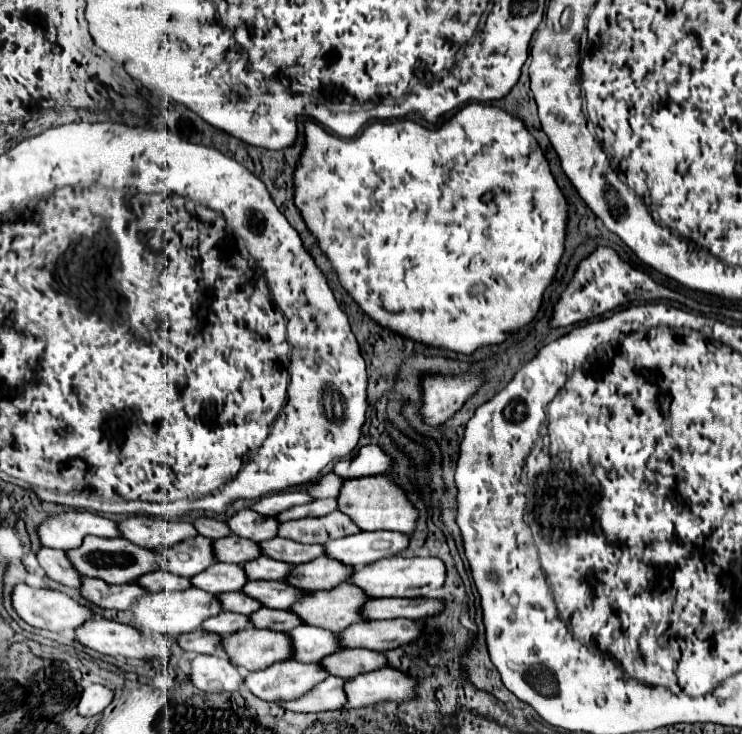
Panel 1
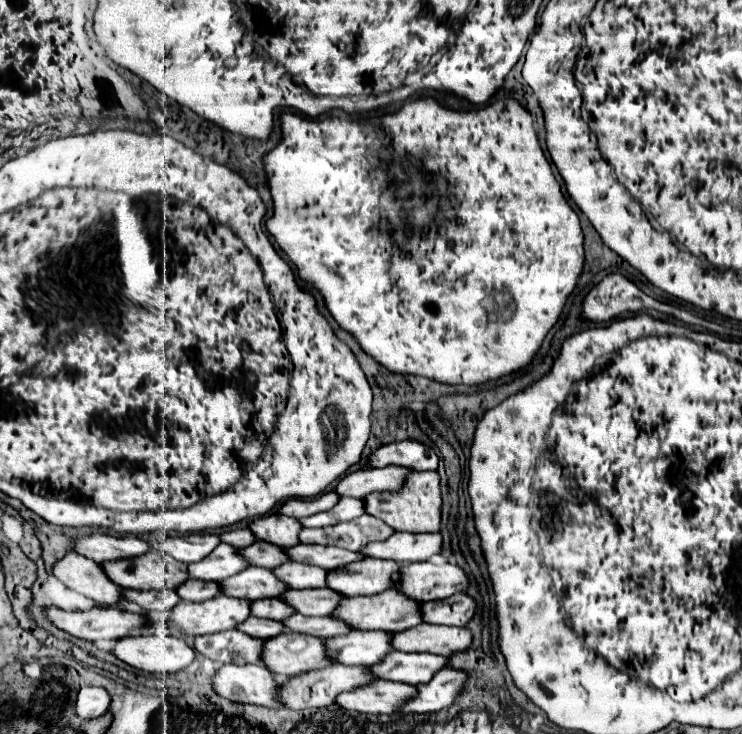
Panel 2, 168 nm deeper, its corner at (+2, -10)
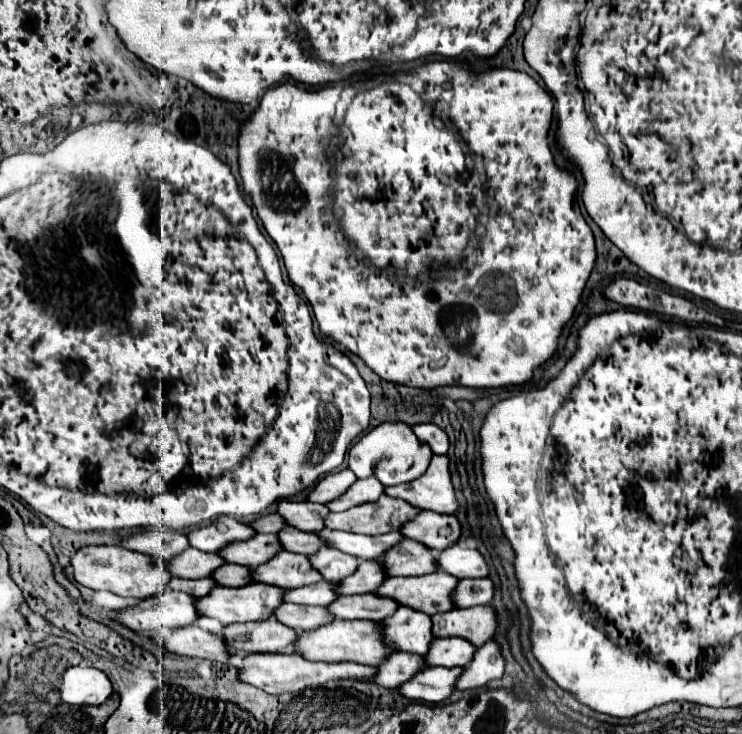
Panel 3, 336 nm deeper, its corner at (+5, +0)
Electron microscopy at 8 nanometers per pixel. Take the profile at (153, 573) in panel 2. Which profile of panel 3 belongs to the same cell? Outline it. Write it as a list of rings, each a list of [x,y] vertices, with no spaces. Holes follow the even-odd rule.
[[[189,548],[185,550],[185,554],[181,554],[181,558],[169,562],[169,566],[173,566],[173,576],[179,578],[205,578],[223,564],[225,560],[219,554],[201,552],[197,548]]]

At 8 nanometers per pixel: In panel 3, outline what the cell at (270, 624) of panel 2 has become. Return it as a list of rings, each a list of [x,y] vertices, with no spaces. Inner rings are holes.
[[[285,604],[281,610],[277,610],[277,620],[293,626],[293,630],[315,630],[319,626],[325,626],[335,620],[335,616],[329,612],[327,606],[303,606],[303,604]]]

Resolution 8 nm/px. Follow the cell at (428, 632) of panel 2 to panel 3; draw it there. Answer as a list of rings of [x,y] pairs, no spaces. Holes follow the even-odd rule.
[[[471,606],[471,608],[455,608],[445,614],[433,616],[435,634],[443,636],[459,636],[475,646],[483,646],[487,640],[495,636],[499,626],[499,618],[493,606]]]

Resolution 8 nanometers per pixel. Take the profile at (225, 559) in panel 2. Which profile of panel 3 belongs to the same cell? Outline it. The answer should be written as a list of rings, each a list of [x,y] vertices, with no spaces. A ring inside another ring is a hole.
[[[255,534],[245,542],[233,542],[225,550],[221,550],[221,554],[225,554],[225,558],[229,558],[229,562],[233,564],[257,568],[269,562],[281,548],[283,546],[277,534]]]

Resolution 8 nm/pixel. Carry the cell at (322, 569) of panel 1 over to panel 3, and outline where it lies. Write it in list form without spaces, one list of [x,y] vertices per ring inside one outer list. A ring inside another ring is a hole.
[[[405,540],[401,546],[393,546],[383,562],[389,576],[423,576],[437,570],[433,550],[417,540]]]

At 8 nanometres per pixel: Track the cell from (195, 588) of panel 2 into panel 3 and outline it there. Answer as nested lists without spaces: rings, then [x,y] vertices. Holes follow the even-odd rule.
[[[225,564],[225,566],[221,566],[221,570],[215,570],[211,576],[217,578],[217,582],[223,586],[245,586],[245,584],[253,582],[251,574],[253,574],[253,570],[249,566]]]

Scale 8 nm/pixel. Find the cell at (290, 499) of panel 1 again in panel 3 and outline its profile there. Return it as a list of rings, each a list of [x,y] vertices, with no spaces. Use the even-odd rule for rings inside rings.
[[[345,468],[345,470],[339,470],[339,472],[333,472],[333,474],[327,474],[323,480],[317,482],[317,486],[311,490],[309,494],[309,500],[311,502],[321,502],[321,504],[327,504],[331,502],[333,498],[339,498],[341,494],[345,494],[345,490],[357,480],[357,476]]]

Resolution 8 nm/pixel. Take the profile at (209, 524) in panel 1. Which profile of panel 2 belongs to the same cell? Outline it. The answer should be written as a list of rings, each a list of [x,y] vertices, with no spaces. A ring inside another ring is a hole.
[[[226,530],[220,534],[220,540],[226,544],[232,544],[236,548],[246,548],[256,542],[252,532],[248,532],[248,530]]]

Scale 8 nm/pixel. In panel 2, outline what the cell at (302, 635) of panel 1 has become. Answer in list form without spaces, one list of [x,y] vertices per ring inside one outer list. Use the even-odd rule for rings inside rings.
[[[348,632],[326,638],[324,648],[334,664],[372,666],[392,650],[390,638],[390,632]]]

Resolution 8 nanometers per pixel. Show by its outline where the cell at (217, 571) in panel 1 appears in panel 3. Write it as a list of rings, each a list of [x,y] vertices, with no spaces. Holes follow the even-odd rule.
[[[281,550],[273,562],[265,566],[253,568],[257,570],[257,582],[273,584],[273,586],[289,586],[291,588],[301,588],[307,584],[317,584],[323,580],[321,572],[313,568],[309,562],[309,556],[305,554],[295,554]]]

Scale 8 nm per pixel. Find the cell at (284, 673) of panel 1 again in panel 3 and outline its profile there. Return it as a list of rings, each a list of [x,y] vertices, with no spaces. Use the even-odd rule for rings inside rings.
[[[397,652],[389,662],[379,666],[377,678],[371,678],[371,682],[385,686],[385,688],[397,688],[411,680],[417,672],[423,672],[427,668],[425,656],[409,654],[409,652]]]

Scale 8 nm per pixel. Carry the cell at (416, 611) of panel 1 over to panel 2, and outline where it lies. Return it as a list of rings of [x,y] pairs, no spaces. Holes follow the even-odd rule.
[[[460,592],[444,600],[422,602],[418,606],[418,612],[426,624],[466,626],[474,614],[474,600]]]

